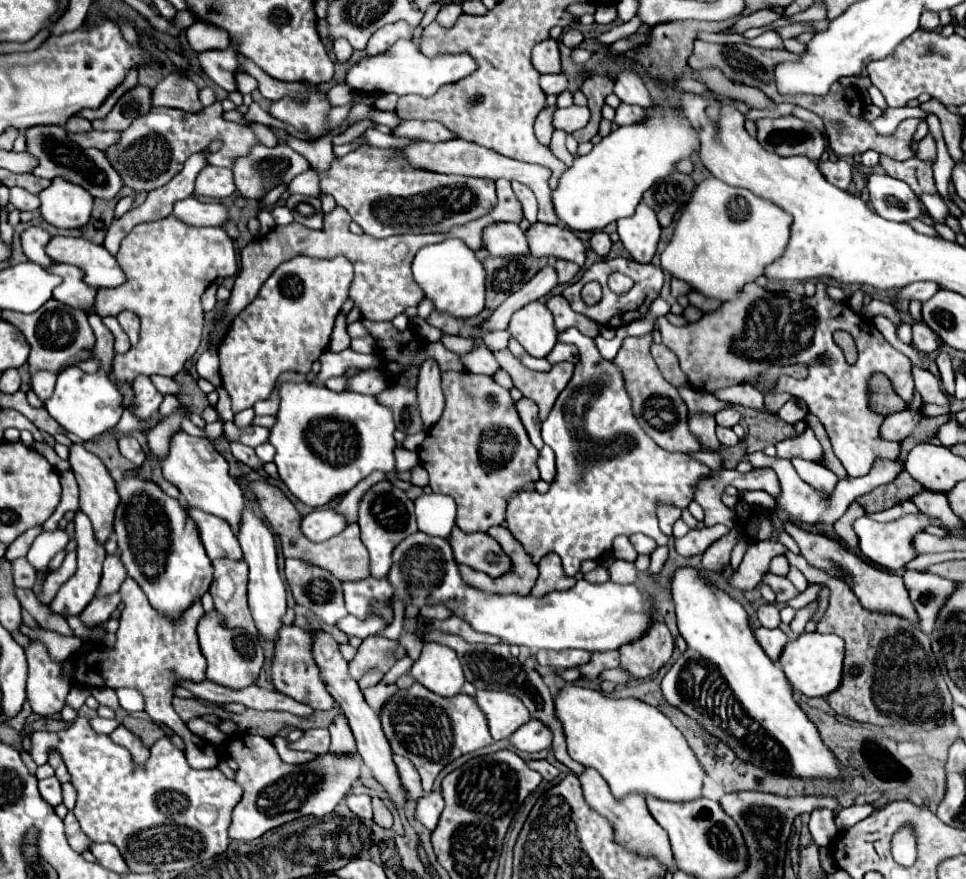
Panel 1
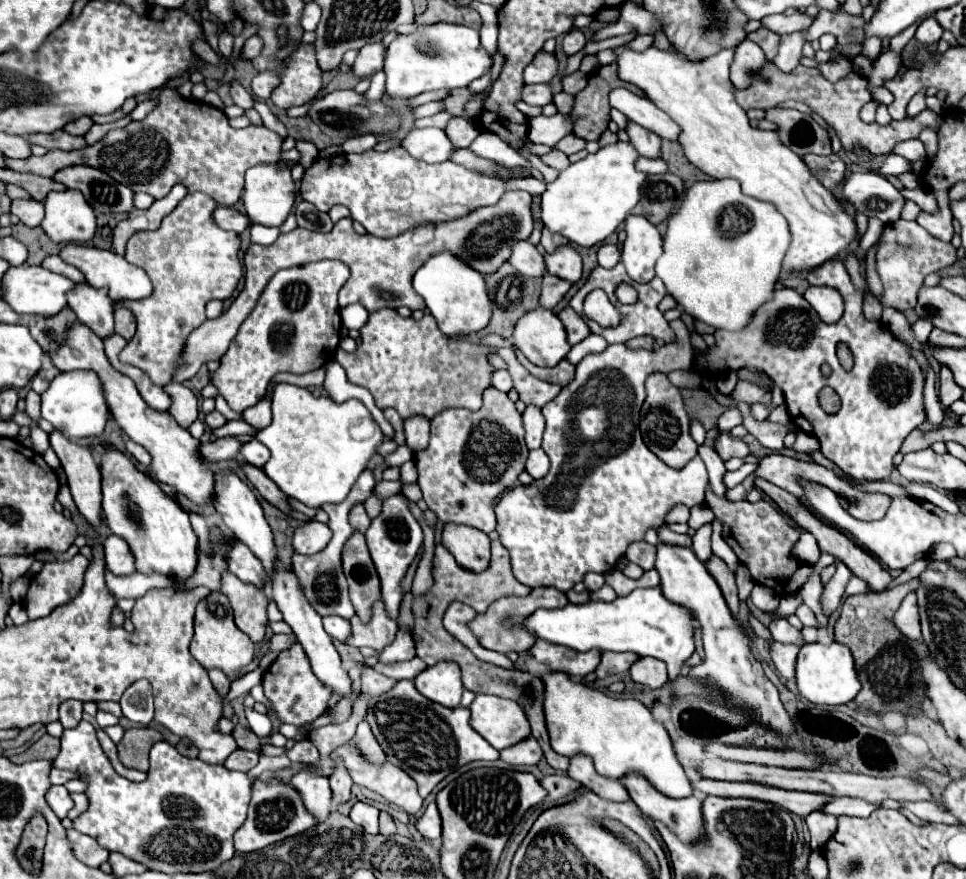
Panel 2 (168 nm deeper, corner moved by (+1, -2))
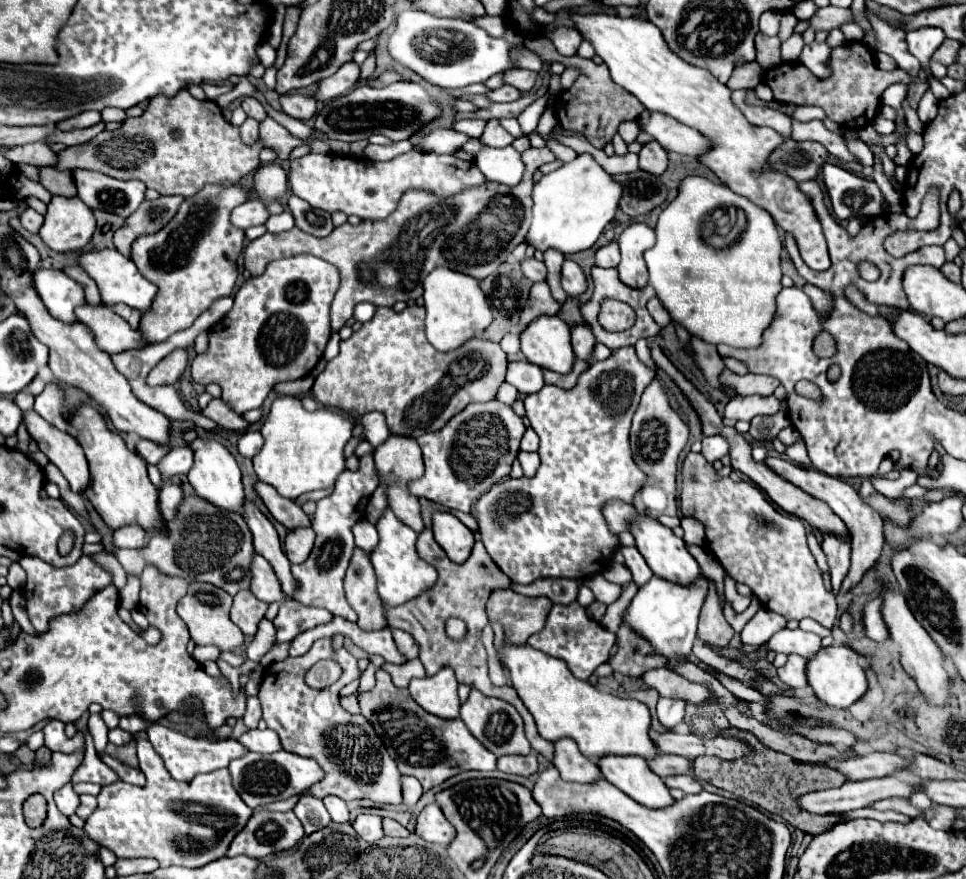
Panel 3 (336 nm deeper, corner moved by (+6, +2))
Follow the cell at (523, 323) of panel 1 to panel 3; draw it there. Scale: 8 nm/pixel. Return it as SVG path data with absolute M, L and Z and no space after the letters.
M557 315L539 317L521 335L521 351L533 365L555 373L571 373L575 353L571 347L571 327Z

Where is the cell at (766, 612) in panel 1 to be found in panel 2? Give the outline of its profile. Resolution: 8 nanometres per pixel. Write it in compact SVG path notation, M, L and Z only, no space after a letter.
M772 619L770 625L768 625L772 637L780 643L800 643L802 645L802 637L800 637L800 631L794 629L786 619Z

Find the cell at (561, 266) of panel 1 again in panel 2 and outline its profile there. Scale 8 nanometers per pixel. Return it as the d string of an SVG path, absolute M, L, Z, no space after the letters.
M546 273L544 275L544 281L542 281L540 305L546 307L546 309L552 309L566 295L568 289L570 289L570 283L566 283L564 279L558 279L558 277Z

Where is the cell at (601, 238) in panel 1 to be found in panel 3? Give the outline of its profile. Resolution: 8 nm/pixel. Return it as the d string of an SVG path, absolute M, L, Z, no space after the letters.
M611 241L609 245L601 247L595 255L597 267L617 267L619 265L619 245L617 241Z

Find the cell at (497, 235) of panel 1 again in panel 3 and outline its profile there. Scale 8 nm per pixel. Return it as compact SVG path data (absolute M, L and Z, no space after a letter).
M525 259L525 261L521 263L521 269L523 269L523 275L529 277L533 283L545 281L545 277L547 277L545 263L541 263L541 261L537 261L537 259Z

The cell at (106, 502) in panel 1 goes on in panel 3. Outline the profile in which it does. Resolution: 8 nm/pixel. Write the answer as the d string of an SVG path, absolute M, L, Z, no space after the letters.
M33 409L23 411L23 423L33 441L39 445L39 449L49 457L53 465L61 469L71 489L75 493L83 493L89 483L89 465L75 437L49 425L45 419L35 415Z

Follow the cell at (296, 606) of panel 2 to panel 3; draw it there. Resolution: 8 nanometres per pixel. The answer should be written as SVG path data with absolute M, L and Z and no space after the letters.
M245 497L241 513L243 513L243 519L247 521L247 525L253 533L255 553L263 555L271 563L271 567L275 569L275 573L281 581L283 593L291 599L291 591L295 589L295 583L291 579L291 563L289 563L289 559L285 557L285 553L281 549L281 543L279 543L279 537L277 537L277 531L275 531L273 523L247 497Z

